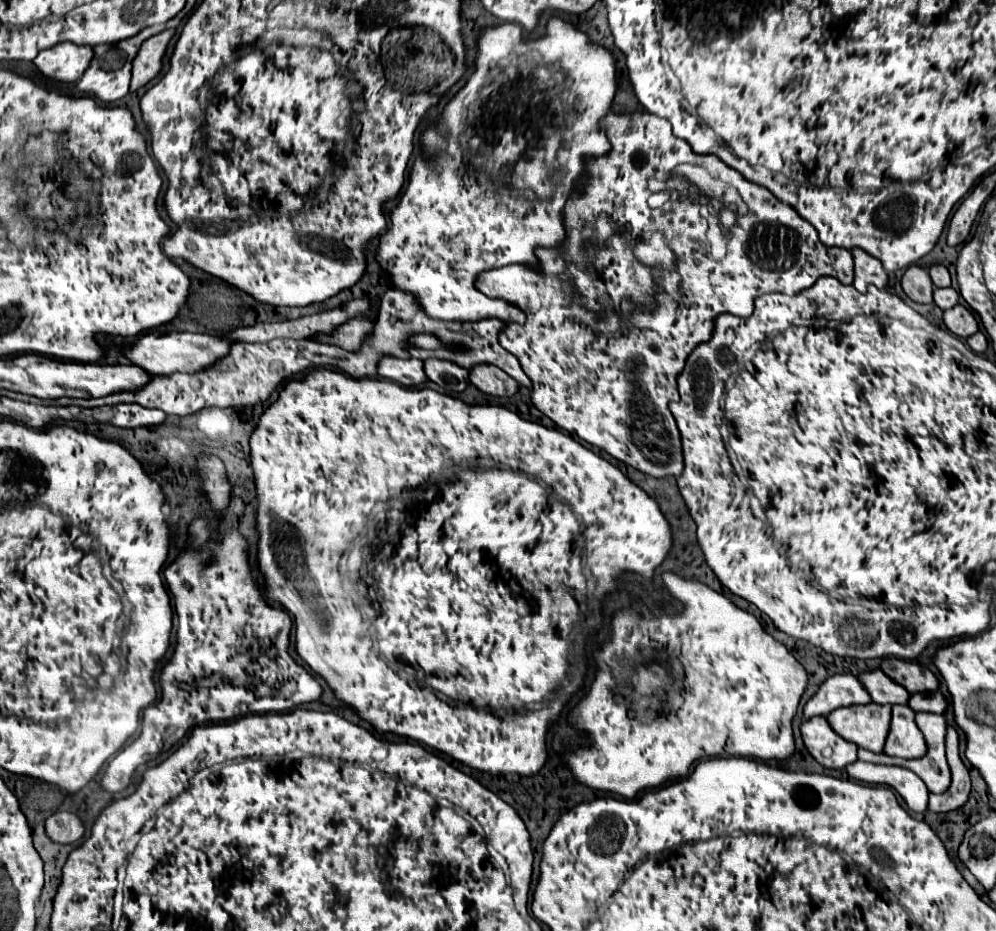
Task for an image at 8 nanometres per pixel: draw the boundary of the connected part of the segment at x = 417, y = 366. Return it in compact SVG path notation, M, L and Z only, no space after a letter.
M383 357L379 363L379 375L385 379L391 379L403 387L417 387L427 379L423 361L419 359L395 359L395 357Z

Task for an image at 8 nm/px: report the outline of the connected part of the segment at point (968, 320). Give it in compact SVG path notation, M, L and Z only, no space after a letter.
M961 303L947 309L943 315L943 321L949 327L949 331L961 339L967 339L971 333L979 331L979 323L977 323L973 311Z

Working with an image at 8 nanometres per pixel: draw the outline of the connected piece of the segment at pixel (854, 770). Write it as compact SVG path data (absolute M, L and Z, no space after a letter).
M855 761L847 765L847 773L851 779L867 783L867 785L887 785L895 789L907 803L907 807L915 813L927 811L929 791L927 785L915 777L913 771L895 765L873 765L865 761Z

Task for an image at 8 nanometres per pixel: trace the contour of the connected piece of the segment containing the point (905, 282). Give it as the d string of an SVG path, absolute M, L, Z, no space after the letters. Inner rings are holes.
M911 265L901 279L903 291L907 293L907 297L911 297L913 301L919 303L931 303L933 301L933 281L927 273L927 269L919 267L919 265Z

